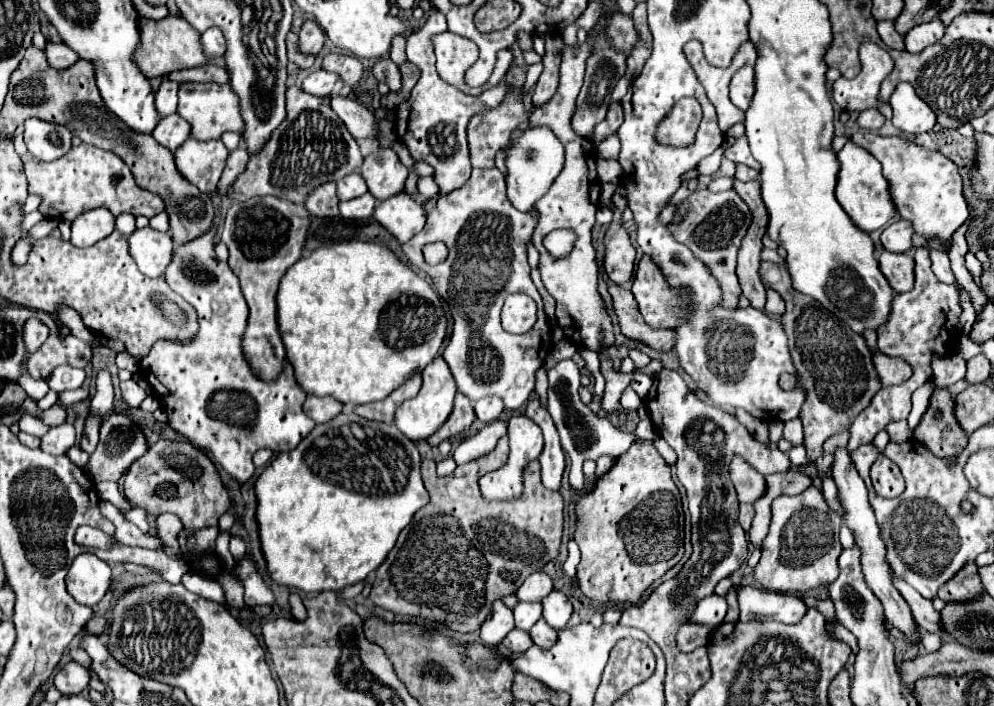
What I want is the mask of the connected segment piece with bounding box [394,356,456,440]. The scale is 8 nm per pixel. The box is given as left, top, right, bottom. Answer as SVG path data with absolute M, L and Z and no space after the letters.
M438 356L434 362L430 362L424 372L422 372L422 378L424 378L424 384L418 392L416 398L412 400L406 400L402 402L398 408L396 408L396 414L394 414L394 424L396 428L408 436L410 440L422 440L422 438L428 438L432 436L444 422L446 418L450 416L452 412L452 404L454 404L454 394L456 394L456 384L454 384L454 376L448 368L448 364L444 362L442 356Z

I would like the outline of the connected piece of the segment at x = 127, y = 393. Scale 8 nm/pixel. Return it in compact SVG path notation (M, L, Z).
M132 378L126 382L120 382L120 390L122 390L124 402L130 406L140 406L140 402L146 398L146 392Z

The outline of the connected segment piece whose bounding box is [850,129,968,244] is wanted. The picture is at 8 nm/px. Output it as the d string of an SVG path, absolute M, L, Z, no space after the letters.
M859 130L850 140L866 148L884 170L884 178L890 182L892 198L900 216L912 222L918 236L942 238L950 244L952 232L968 218L968 204L962 196L962 178L958 166L936 150L922 148L902 138L884 138L876 132Z

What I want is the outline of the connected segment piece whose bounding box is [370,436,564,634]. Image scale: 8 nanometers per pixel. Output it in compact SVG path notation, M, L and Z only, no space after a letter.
M504 436L498 440L492 452L464 466L458 466L448 478L438 478L434 460L422 461L421 475L430 494L430 502L414 514L408 528L400 532L398 542L384 564L376 570L376 580L370 592L374 604L400 616L418 616L430 622L434 620L436 624L442 624L452 632L478 632L496 598L512 594L530 574L538 572L546 562L556 558L562 538L564 500L560 492L550 492L548 488L542 488L538 460L532 460L523 471L524 490L520 498L504 502L488 502L480 498L478 480L486 472L502 468L508 452L508 438Z

